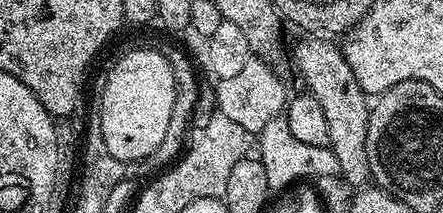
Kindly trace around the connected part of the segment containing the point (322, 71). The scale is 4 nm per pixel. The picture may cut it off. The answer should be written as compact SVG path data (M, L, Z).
M305 36L293 48L293 64L299 72L308 93L318 100L330 129L329 148L335 152L340 174L354 188L364 187L372 177L367 159L367 124L369 100L355 78L354 70L345 58L344 51L329 38Z

